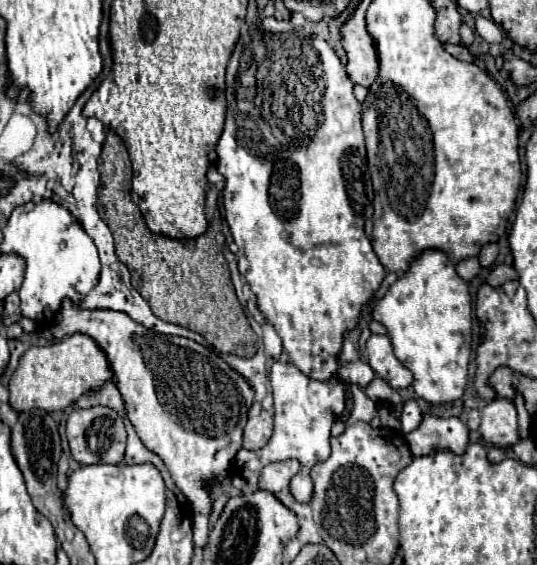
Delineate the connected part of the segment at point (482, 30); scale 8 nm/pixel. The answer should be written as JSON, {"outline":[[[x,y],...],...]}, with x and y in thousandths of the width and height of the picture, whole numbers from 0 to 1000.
{"outline":[[[886,28],[886,57],[890,57],[905,74],[912,74],[912,78],[935,71],[931,50],[927,50],[916,35],[909,35],[909,32],[901,32],[901,28]]]}

